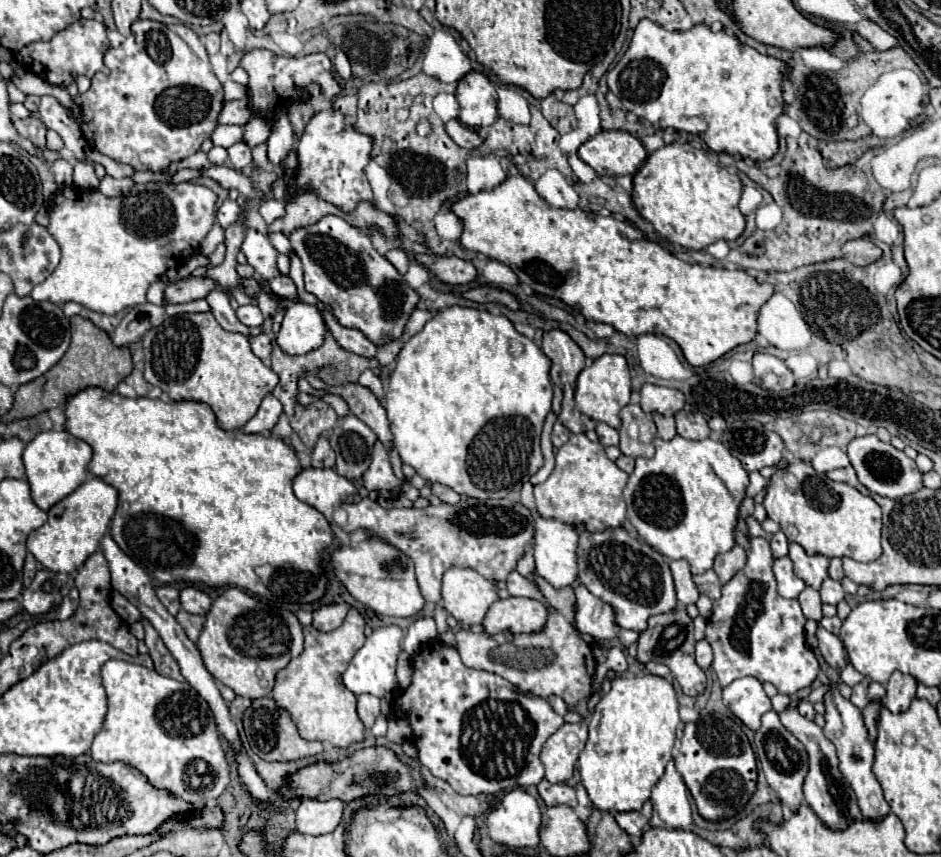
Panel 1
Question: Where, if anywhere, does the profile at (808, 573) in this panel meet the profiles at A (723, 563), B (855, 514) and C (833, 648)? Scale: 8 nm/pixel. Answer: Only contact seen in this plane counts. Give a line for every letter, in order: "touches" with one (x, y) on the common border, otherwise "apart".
A: apart
B: touches (807, 552)
C: apart

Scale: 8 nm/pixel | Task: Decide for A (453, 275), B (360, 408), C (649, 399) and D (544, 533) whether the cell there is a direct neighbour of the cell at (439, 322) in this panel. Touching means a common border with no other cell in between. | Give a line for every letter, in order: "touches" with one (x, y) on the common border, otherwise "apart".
A: apart
B: touches (389, 423)
C: apart
D: touches (521, 488)

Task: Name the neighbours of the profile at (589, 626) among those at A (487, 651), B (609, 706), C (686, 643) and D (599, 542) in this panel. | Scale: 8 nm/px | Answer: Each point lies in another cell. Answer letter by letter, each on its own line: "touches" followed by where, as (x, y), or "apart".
A: touches (574, 623)
B: apart
C: apart
D: touches (601, 599)

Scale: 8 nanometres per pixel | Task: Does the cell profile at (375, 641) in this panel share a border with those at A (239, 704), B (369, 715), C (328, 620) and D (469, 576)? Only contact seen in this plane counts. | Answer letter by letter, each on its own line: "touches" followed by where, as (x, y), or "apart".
A: apart
B: touches (371, 695)
C: apart
D: apart

